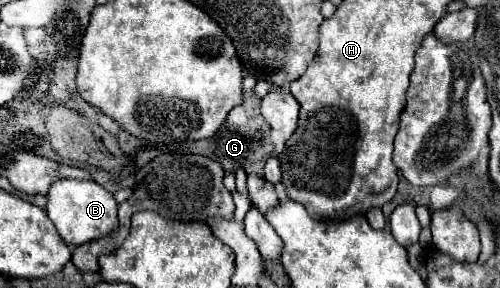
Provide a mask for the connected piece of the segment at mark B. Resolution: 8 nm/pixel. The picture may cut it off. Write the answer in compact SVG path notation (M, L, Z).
M58 179L46 193L46 213L52 219L56 231L68 245L82 245L100 239L118 227L118 203L102 185L84 179Z

